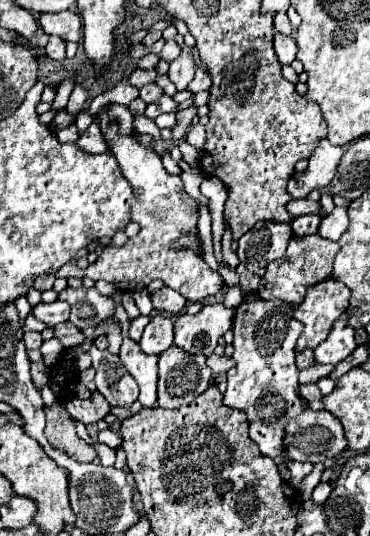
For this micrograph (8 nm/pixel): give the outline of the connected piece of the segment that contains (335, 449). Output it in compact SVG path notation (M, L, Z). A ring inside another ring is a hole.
M306 409L296 419L292 419L288 427L284 429L284 445L286 445L288 459L310 461L316 465L316 463L324 463L328 459L336 459L338 455L342 455L348 447L348 441L344 437L344 429L340 427L340 419L336 419L336 415L332 415L326 409L322 411Z

